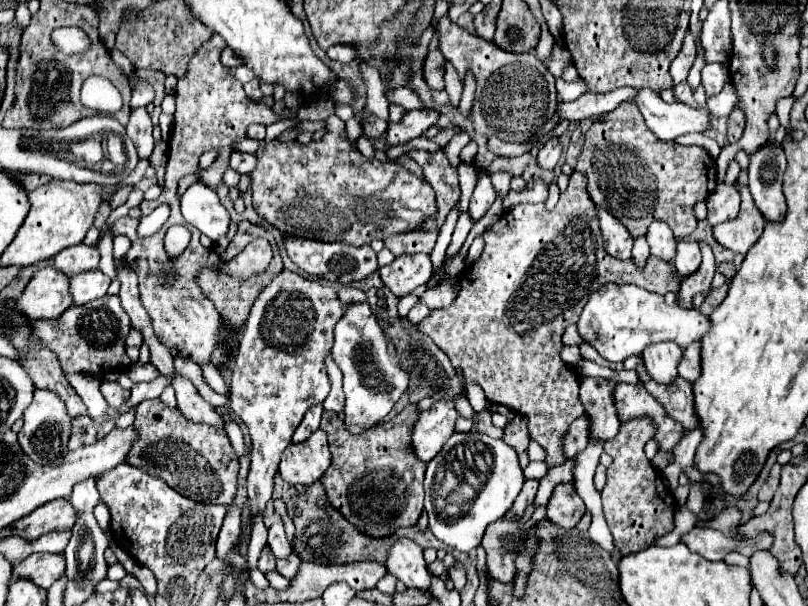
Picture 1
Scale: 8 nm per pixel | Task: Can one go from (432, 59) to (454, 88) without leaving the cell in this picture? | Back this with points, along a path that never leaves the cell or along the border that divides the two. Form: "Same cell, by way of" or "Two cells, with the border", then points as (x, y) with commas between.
Two cells, with the border (444, 89), (444, 65), (446, 61)

